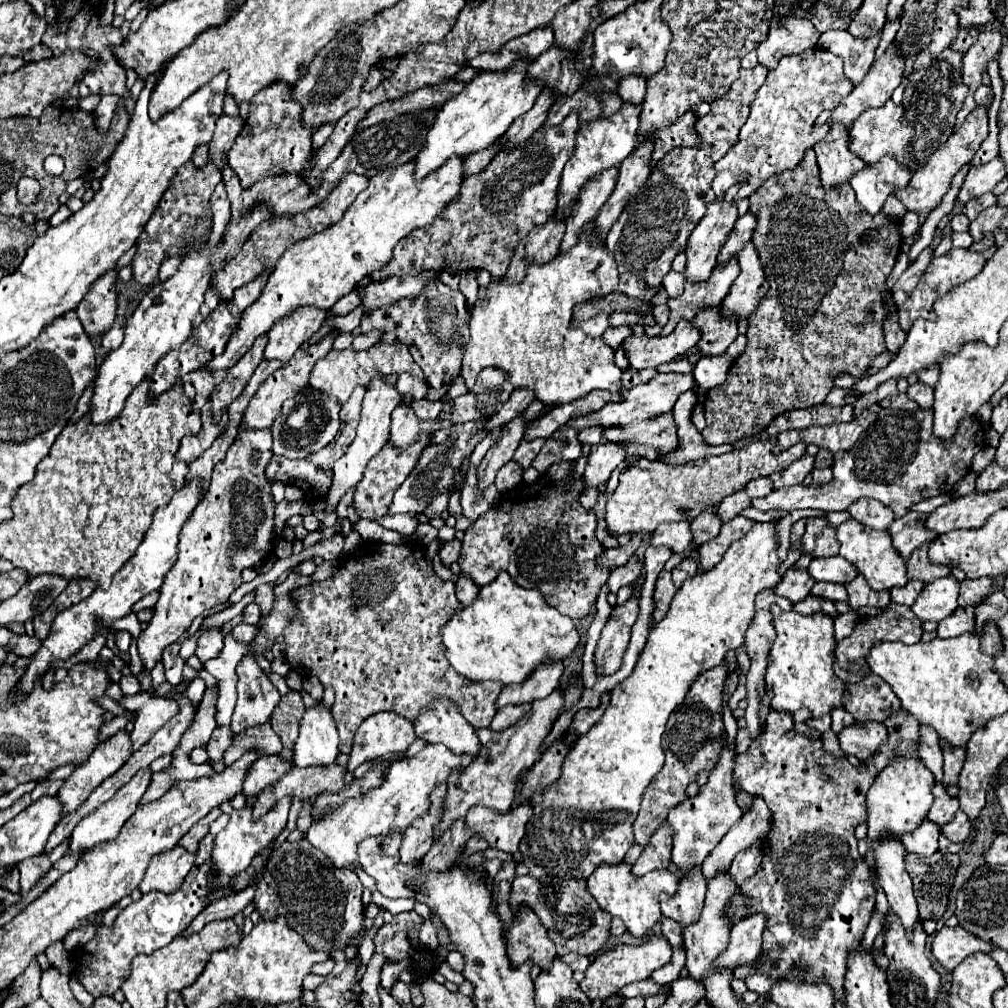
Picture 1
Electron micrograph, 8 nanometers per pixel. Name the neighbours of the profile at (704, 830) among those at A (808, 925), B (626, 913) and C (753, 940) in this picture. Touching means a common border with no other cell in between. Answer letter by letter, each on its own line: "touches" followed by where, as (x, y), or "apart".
A: touches (733, 770)
B: touches (676, 872)
C: apart

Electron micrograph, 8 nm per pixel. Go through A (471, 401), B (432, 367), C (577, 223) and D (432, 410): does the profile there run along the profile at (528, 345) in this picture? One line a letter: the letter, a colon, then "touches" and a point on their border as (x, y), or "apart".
A: touches (496, 368)
B: touches (465, 346)
C: touches (578, 239)
D: apart

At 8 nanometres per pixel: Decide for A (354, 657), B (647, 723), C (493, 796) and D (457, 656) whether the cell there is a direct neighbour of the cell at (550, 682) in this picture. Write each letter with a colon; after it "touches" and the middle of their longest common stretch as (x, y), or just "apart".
A: touches (496, 697)
B: apart
C: touches (546, 696)
D: touches (532, 671)

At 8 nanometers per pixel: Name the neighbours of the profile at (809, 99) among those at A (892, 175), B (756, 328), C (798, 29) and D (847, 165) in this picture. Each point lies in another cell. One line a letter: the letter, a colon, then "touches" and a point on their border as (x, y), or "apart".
A: apart
B: touches (781, 172)
C: touches (792, 54)
D: touches (824, 135)

